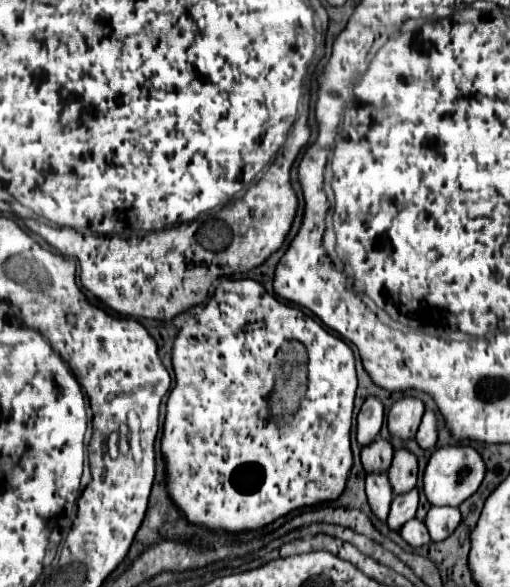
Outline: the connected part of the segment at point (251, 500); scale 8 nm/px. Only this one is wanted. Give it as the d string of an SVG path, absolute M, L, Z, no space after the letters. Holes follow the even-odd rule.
M223 278L217 284L211 300L203 308L197 308L191 314L191 318L181 326L181 330L173 342L171 362L173 362L173 370L175 370L175 388L171 390L169 400L167 400L167 416L165 416L165 424L163 424L163 436L161 436L161 454L165 460L165 476L167 476L165 486L167 486L169 498L175 504L175 508L185 516L185 520L189 524L203 526L211 532L223 530L223 532L231 532L231 534L241 534L241 532L265 528L271 522L287 516L289 512L293 512L297 508L317 506L321 502L331 502L343 494L343 490L347 486L349 470L353 466L349 436L351 436L353 400L355 400L355 390L357 390L357 374L355 374L353 350L341 338L329 336L329 332L317 320L313 320L311 316L307 316L299 308L287 306L287 304L275 300L275 296L267 294L259 282L249 278L239 278L239 280ZM291 339L298 340L309 350L309 390L307 390L307 396L301 400L299 410L293 414L291 422L289 424L275 424L275 422L265 420L265 394L273 386L273 374L275 374L278 366L275 354L281 347L281 342Z

